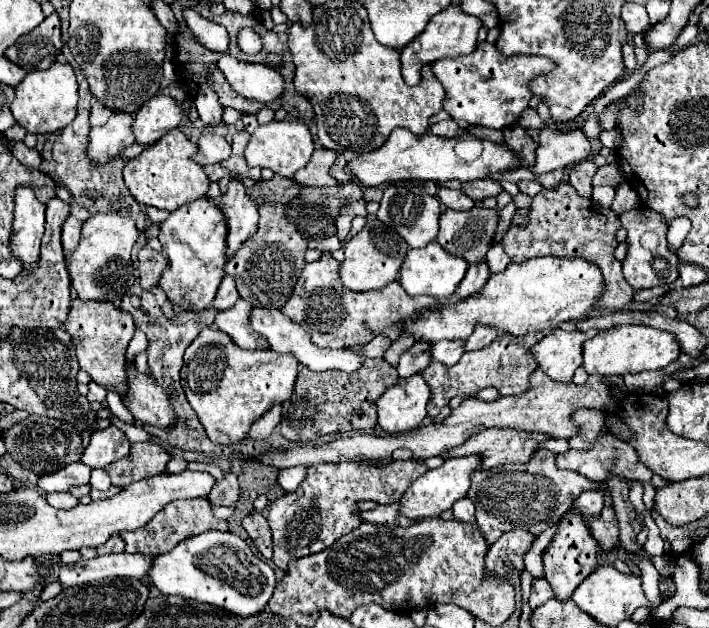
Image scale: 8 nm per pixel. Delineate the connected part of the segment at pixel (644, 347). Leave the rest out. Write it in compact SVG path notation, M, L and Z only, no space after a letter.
M616 326L612 330L598 332L588 344L584 344L584 370L588 374L612 376L612 374L638 374L644 370L662 370L672 364L680 354L676 336L664 330L648 326Z

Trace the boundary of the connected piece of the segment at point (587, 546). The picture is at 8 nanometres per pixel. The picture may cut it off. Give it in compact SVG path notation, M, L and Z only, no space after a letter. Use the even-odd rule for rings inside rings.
M568 512L560 524L558 524L558 532L554 536L554 540L550 542L550 546L544 550L544 572L546 572L546 580L554 590L554 596L558 600L568 600L572 596L572 592L578 588L578 584L592 574L598 568L598 544L596 540L590 536L588 526L584 524L586 518L576 514L576 512Z

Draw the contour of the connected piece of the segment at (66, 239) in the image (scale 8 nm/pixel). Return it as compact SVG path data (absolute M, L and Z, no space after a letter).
M72 214L66 218L66 222L62 226L62 246L64 246L64 252L72 252L78 246L80 226L82 226L82 222L78 218L74 218Z

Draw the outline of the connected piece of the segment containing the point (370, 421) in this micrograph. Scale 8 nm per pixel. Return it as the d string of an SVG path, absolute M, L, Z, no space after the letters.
M364 358L364 366L352 374L340 370L312 372L302 368L296 380L294 394L282 404L280 432L292 442L310 442L322 434L370 432L376 426L376 400L398 380L396 368L384 358Z

